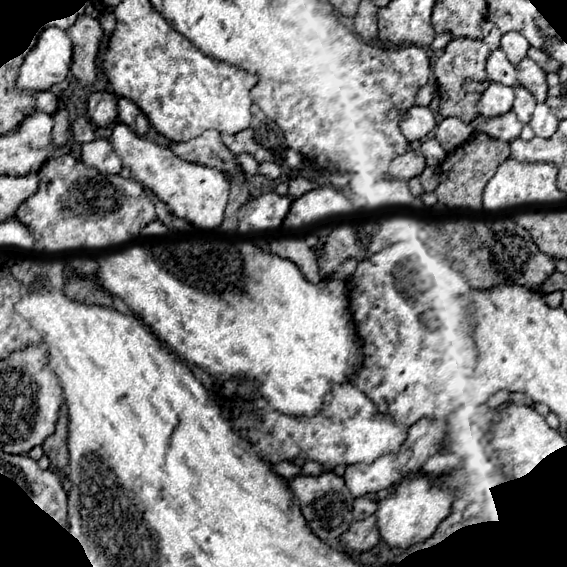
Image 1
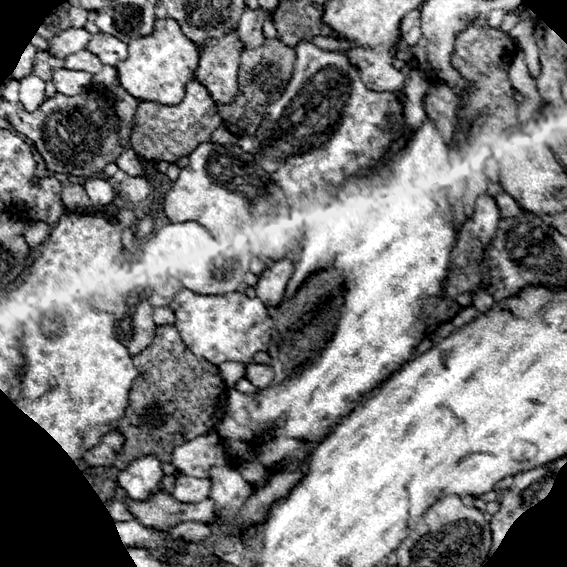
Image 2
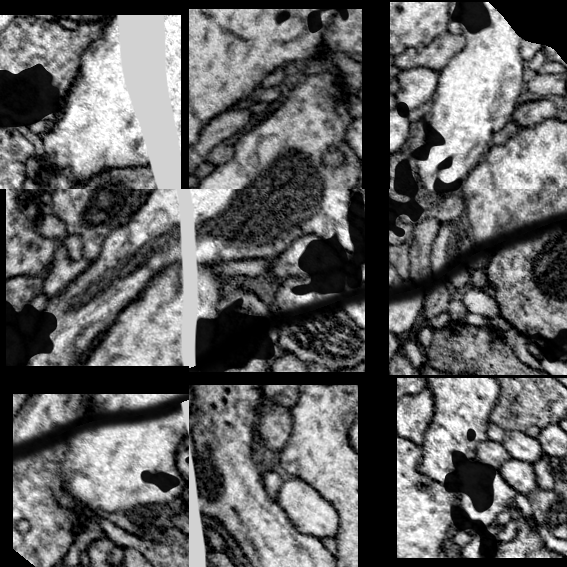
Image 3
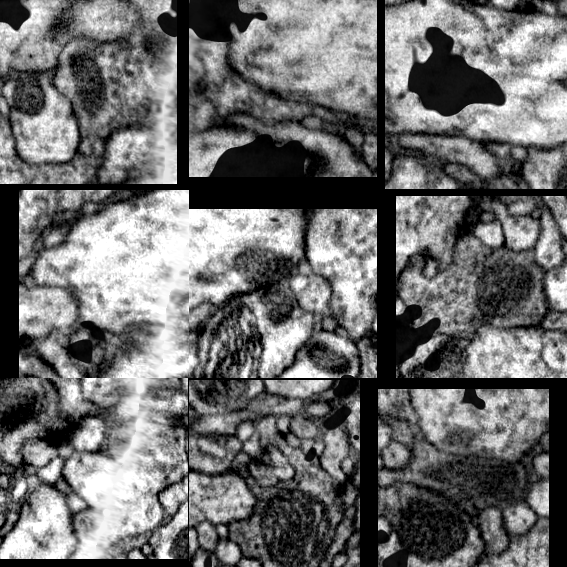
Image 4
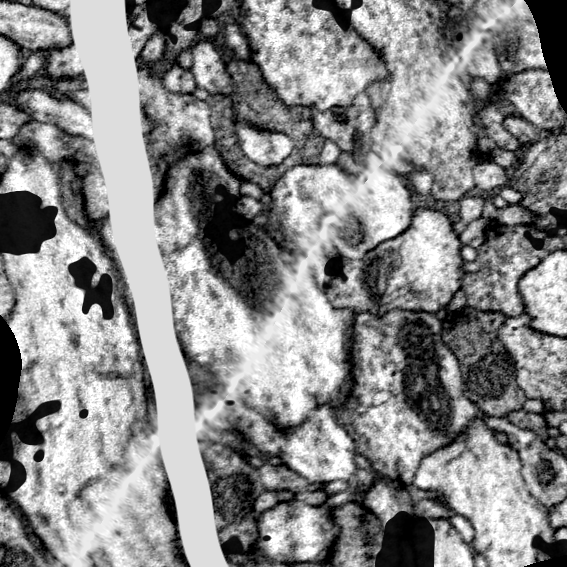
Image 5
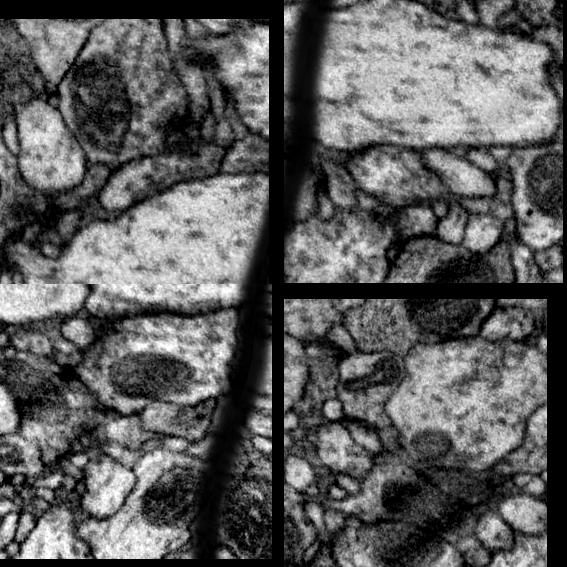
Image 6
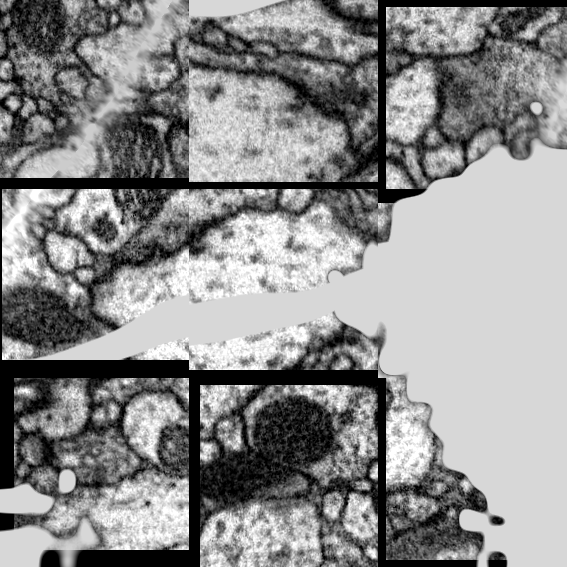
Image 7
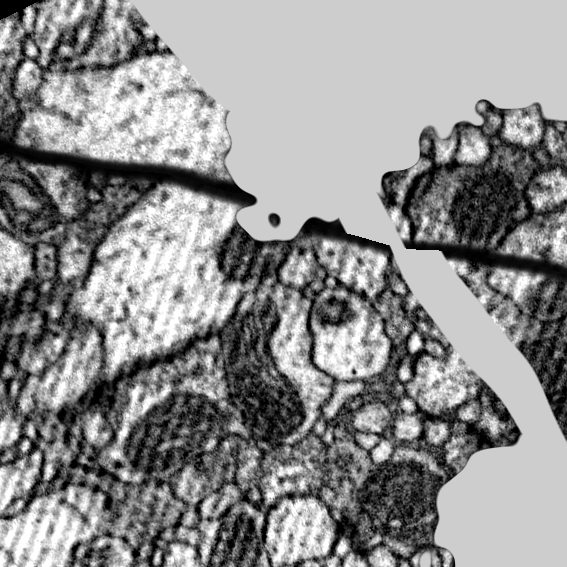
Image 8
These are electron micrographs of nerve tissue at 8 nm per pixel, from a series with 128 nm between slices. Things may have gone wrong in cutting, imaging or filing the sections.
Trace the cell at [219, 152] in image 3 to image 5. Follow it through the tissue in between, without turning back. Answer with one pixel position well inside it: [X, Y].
[249, 207]

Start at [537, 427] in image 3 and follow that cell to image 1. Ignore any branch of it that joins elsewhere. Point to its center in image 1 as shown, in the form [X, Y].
[464, 57]

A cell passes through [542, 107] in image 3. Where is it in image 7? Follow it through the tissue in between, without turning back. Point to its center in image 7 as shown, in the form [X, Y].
[390, 62]

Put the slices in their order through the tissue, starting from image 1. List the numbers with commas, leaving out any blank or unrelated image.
1, 5, 2, 8, 6, 4, 7, 3

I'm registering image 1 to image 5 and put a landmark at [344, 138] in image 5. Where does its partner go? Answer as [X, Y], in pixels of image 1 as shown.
[265, 155]

